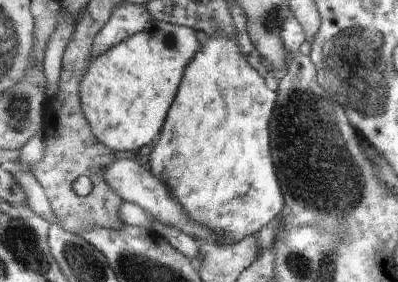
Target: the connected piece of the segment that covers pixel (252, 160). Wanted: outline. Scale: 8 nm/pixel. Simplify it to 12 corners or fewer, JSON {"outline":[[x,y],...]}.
{"outline":[[234,34],[184,70],[149,172],[231,245],[284,205],[277,94]]}

